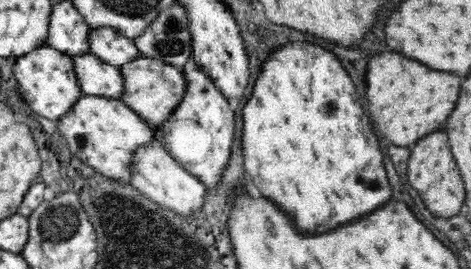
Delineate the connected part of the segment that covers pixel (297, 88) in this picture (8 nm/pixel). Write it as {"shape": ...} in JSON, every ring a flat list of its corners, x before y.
{"shape":[[307,40,273,46,259,66,253,92,241,110,241,119,241,146,247,174,251,174,261,194,274,198,285,210,295,210,291,214,297,218,301,230,331,230,391,196,379,141,371,132,369,116,363,112,349,72,331,50,319,44,307,46]]}

